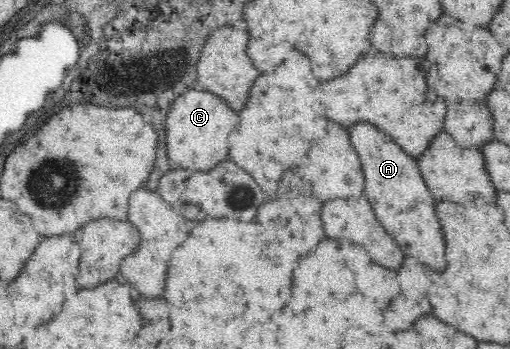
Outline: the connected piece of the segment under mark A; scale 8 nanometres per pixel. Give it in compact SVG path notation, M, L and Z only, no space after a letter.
M358 123L350 127L352 145L360 155L362 169L366 175L364 195L374 210L378 221L394 237L404 253L420 259L422 263L442 269L446 267L446 241L442 225L434 213L434 197L422 181L417 161L408 157L386 133L378 131L374 125Z

